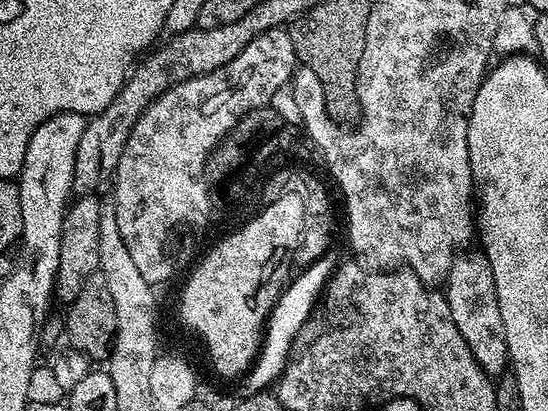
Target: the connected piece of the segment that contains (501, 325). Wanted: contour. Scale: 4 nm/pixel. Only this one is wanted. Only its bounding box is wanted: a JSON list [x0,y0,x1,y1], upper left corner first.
[443,251,509,379]

